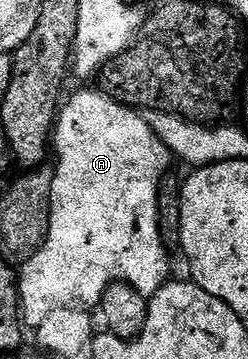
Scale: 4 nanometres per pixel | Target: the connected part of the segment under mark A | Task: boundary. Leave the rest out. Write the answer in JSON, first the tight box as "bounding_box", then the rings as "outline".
{"bounding_box":[19,91,175,330],"outline":[[[104,91],[77,92],[73,97],[66,99],[60,105],[55,131],[51,137],[52,147],[57,148],[57,164],[55,163],[55,174],[50,194],[50,232],[46,240],[33,256],[25,260],[19,268],[19,287],[21,290],[21,315],[30,329],[36,330],[47,318],[49,312],[56,308],[71,308],[74,306],[89,306],[85,304],[100,305],[103,294],[113,284],[129,284],[139,294],[151,298],[170,279],[169,256],[170,253],[161,241],[159,234],[159,222],[157,221],[157,195],[161,189],[162,180],[166,179],[169,163],[174,163],[175,157],[169,153],[167,146],[151,130],[149,121],[140,111],[134,110],[128,104],[121,104]]]}

